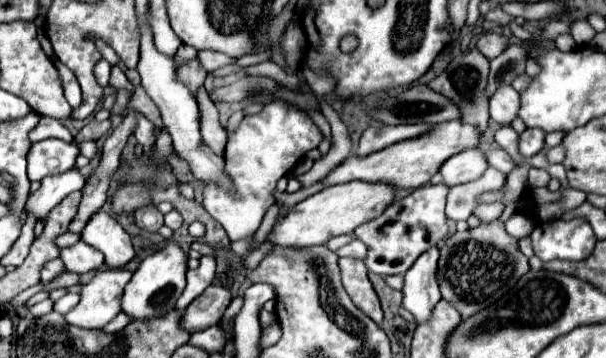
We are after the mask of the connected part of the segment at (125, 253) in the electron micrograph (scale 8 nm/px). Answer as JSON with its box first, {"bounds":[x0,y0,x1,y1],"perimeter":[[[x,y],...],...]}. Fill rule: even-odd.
{"bounds":[81,211,135,269],"perimeter":[[[105,211],[91,215],[81,231],[81,241],[99,249],[105,255],[105,263],[113,269],[125,267],[135,257],[129,233]]]}

